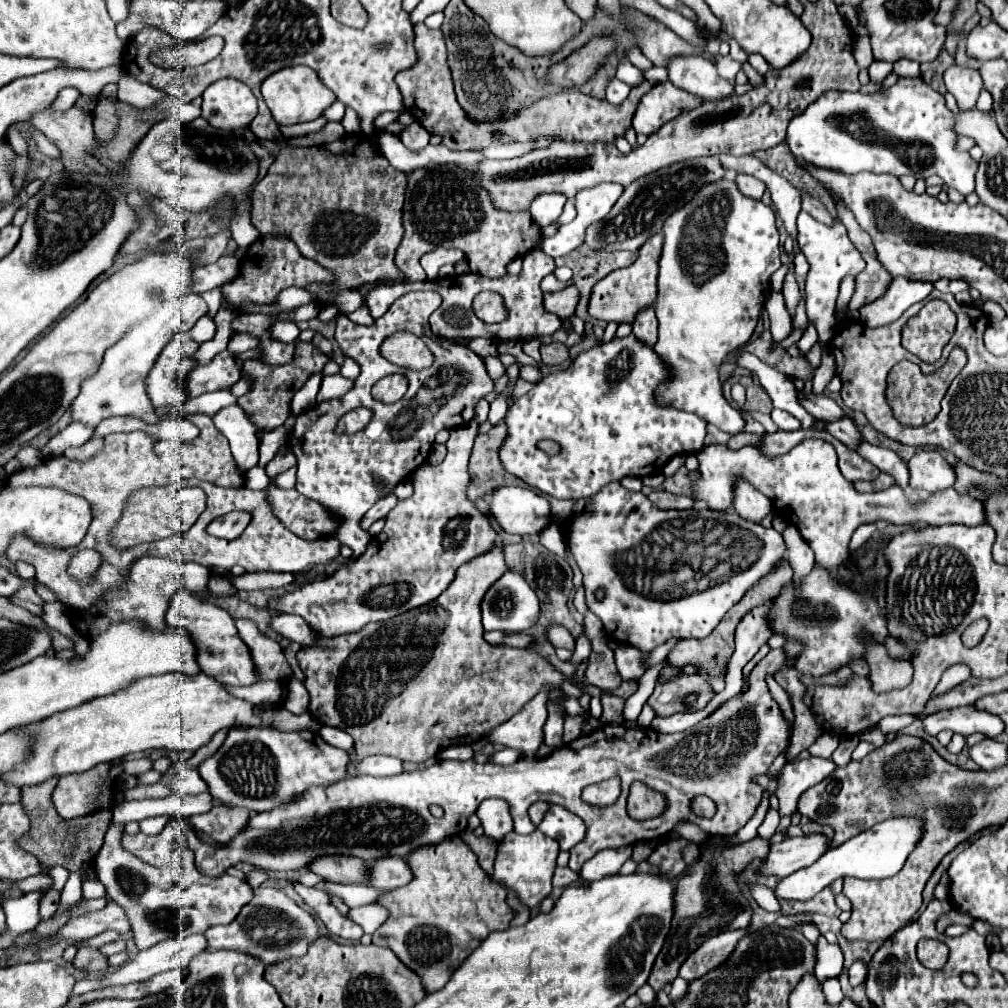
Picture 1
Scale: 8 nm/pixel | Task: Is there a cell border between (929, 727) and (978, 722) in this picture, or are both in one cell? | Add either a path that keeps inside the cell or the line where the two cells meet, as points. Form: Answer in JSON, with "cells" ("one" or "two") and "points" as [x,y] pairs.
{"cells":"one","points":[[978,721]]}

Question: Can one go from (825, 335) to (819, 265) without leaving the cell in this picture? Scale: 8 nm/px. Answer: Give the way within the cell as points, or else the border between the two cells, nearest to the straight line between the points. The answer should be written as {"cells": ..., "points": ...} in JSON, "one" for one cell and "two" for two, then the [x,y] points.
{"cells":"one","points":[[831,290]]}

